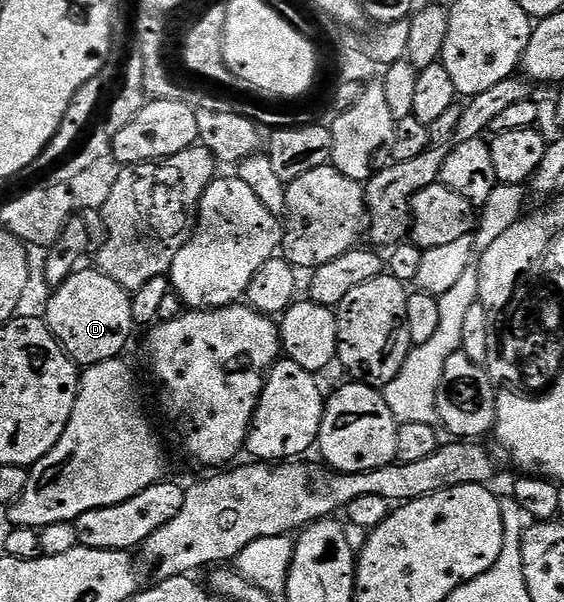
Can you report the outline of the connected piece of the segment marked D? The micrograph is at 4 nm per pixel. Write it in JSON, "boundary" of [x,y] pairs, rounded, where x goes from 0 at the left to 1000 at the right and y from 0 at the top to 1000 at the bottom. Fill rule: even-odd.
{"boundary":[[[174,445],[147,447],[135,447],[110,472],[96,477],[92,488],[98,490],[83,502],[80,533],[90,556],[126,600],[152,611],[213,593],[232,561],[239,533],[232,517],[232,488],[223,478]]]}

